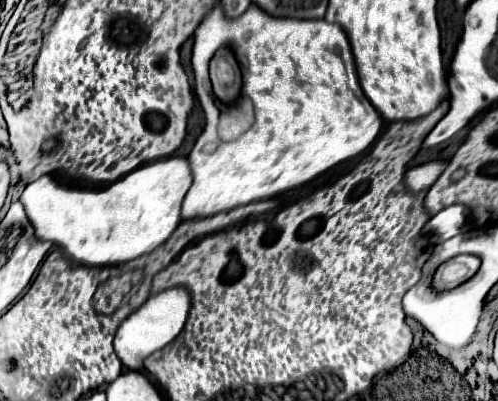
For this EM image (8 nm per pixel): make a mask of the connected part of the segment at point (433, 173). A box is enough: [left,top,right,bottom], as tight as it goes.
[405,160,449,193]

